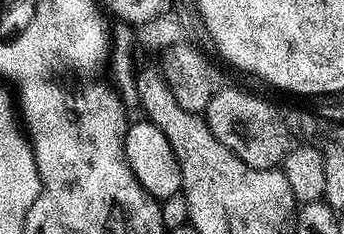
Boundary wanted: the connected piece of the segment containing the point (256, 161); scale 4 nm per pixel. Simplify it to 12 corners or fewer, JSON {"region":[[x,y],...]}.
{"region":[[219,87],[210,133],[248,166],[278,168],[283,117],[250,92]]}

